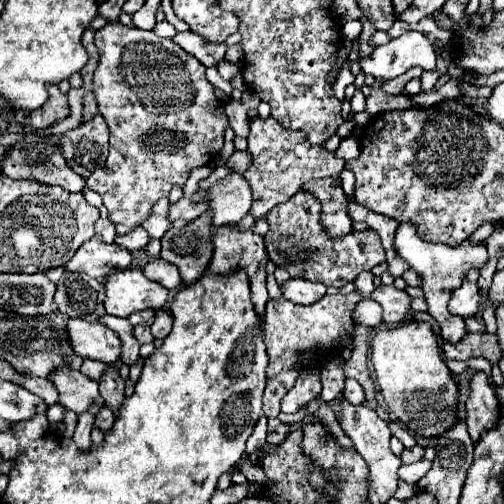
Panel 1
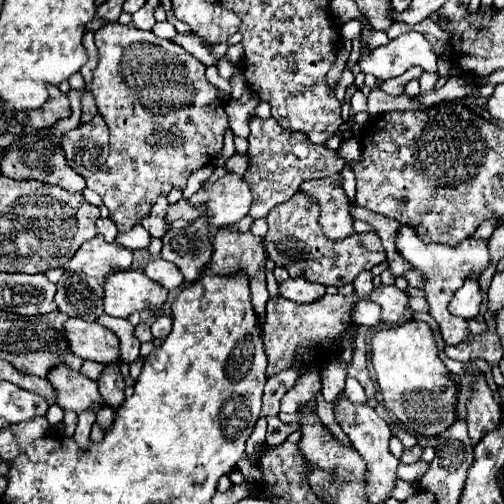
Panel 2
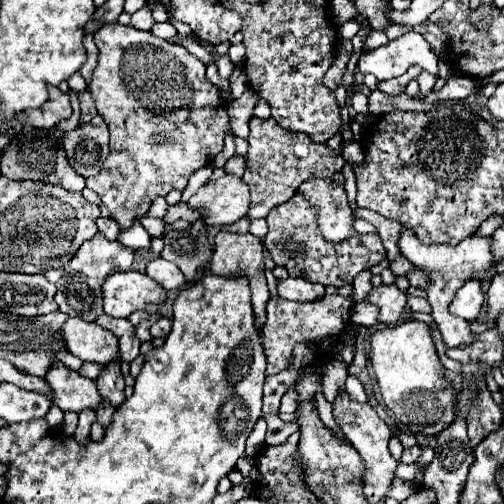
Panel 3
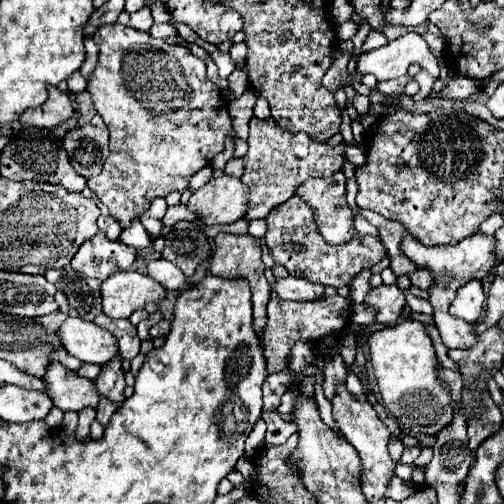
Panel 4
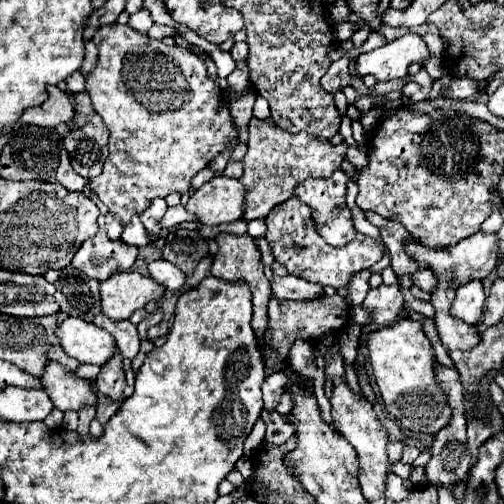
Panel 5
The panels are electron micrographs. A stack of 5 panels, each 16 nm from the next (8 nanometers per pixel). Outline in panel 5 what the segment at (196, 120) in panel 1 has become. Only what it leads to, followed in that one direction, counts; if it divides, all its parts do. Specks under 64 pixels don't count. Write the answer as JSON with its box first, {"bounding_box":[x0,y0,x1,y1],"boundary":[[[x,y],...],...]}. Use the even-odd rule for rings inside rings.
{"bounding_box":[86,24,238,224],"boundary":[[[108,24],[108,26],[104,26],[104,28],[98,28],[92,40],[94,40],[94,44],[98,46],[98,62],[96,62],[96,66],[92,68],[92,72],[86,76],[86,92],[90,94],[90,100],[92,100],[94,110],[102,116],[106,128],[110,130],[110,156],[108,156],[106,162],[104,162],[102,174],[96,176],[96,178],[92,178],[90,182],[92,182],[92,190],[94,190],[94,192],[98,194],[98,198],[108,206],[110,214],[120,216],[122,224],[128,224],[128,220],[130,220],[134,214],[142,214],[154,198],[166,198],[166,196],[172,194],[172,192],[178,192],[178,194],[188,192],[190,180],[192,180],[200,170],[204,170],[220,152],[226,150],[226,142],[232,142],[232,144],[238,142],[238,130],[236,130],[236,126],[234,126],[234,118],[232,118],[232,114],[230,114],[230,106],[228,106],[226,98],[222,96],[220,86],[208,78],[204,60],[198,58],[192,50],[184,50],[184,48],[180,48],[180,46],[166,46],[164,42],[160,42],[160,40],[150,40],[146,34],[140,34],[140,32],[132,30],[130,26],[122,26],[122,24]]]}

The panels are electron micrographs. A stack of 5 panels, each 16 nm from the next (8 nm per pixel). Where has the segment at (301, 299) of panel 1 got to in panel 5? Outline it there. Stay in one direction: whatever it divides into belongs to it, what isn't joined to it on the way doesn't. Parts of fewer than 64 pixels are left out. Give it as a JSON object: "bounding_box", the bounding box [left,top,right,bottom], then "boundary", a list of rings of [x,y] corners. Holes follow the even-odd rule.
{"bounding_box":[272,274,324,300],"boundary":[[[288,274],[272,278],[272,294],[282,300],[312,300],[324,294],[324,290],[320,284],[312,284]]]}

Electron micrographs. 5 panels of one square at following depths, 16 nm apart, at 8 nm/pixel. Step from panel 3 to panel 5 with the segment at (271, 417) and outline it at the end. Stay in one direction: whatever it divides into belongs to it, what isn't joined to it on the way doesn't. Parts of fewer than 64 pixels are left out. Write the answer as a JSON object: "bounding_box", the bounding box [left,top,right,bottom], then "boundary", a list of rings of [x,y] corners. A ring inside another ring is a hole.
{"bounding_box":[260,410,294,445],"boundary":[[[262,410],[260,418],[266,424],[265,441],[268,443],[282,445],[294,434],[294,428],[274,410]]]}

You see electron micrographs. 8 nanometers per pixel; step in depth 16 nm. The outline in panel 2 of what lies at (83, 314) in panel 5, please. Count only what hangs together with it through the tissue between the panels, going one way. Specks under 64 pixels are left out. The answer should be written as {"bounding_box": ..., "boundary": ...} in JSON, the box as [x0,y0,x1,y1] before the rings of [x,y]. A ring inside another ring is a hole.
{"bounding_box":[54,270,104,322],"boundary":[[[66,270],[62,278],[56,282],[56,288],[58,292],[54,300],[60,312],[72,318],[82,318],[86,322],[94,322],[100,314],[104,314],[104,290],[100,280],[80,276],[80,272]]]}

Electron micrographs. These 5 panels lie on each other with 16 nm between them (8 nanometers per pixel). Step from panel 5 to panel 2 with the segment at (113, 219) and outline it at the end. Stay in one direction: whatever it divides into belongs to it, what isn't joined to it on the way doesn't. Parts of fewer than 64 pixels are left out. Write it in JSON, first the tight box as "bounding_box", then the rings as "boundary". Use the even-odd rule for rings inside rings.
{"bounding_box":[96,218,118,242],"boundary":[[[100,218],[96,226],[98,226],[98,234],[102,234],[108,242],[114,242],[114,238],[118,236],[118,228],[110,218]]]}

